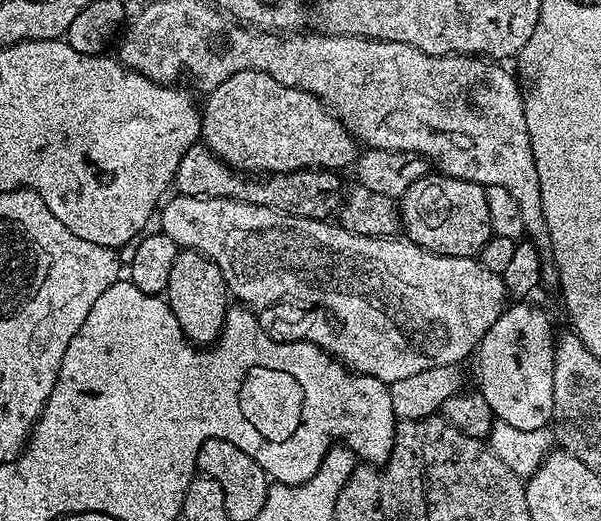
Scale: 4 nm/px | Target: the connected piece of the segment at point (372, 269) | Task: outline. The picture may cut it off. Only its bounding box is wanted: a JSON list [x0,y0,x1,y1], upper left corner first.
[160,195,508,383]

